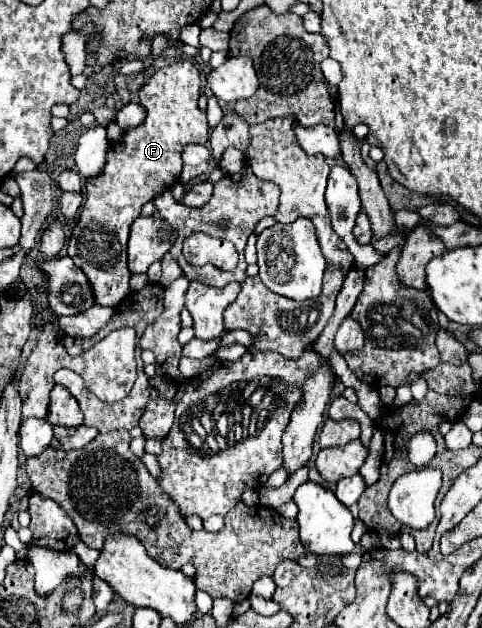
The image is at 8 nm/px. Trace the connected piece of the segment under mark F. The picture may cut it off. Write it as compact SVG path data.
M175 61L165 67L159 67L151 79L139 89L139 103L145 107L147 117L141 125L127 129L119 143L111 143L111 151L107 153L107 163L103 171L95 177L89 177L85 183L87 189L87 201L83 205L83 211L71 231L71 239L67 243L67 255L73 259L75 267L79 267L95 297L95 305L103 307L115 307L123 297L127 297L129 289L129 269L127 269L127 239L129 239L129 227L131 223L141 215L141 207L147 201L153 201L159 193L171 189L179 175L181 175L181 151L189 143L201 143L205 145L209 141L209 125L207 115L199 111L197 99L201 89L201 75L199 69L193 65L193 61Z

